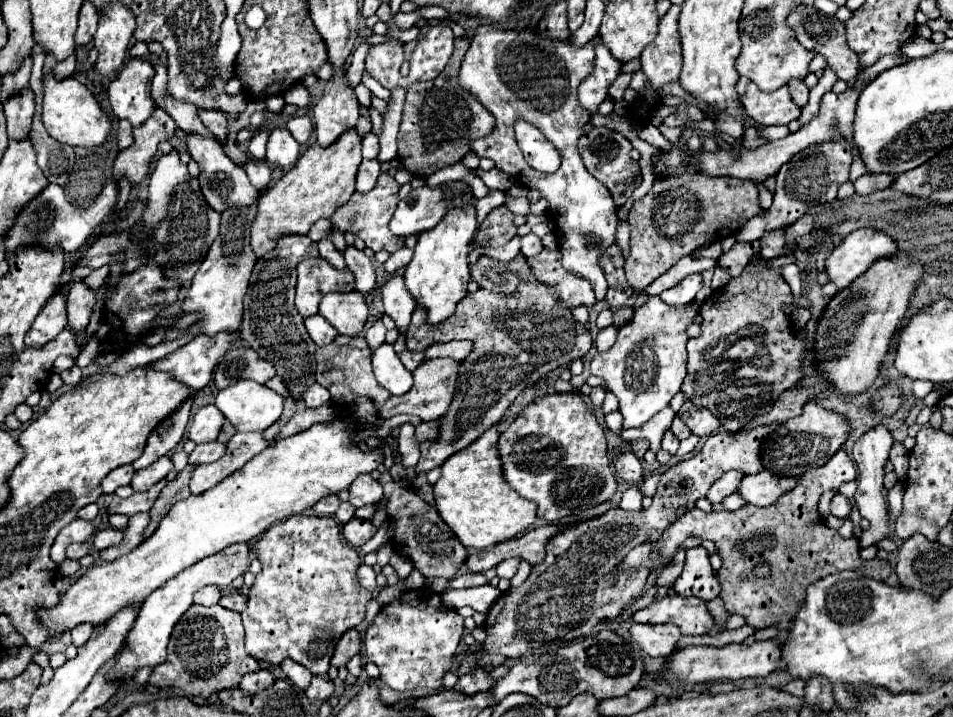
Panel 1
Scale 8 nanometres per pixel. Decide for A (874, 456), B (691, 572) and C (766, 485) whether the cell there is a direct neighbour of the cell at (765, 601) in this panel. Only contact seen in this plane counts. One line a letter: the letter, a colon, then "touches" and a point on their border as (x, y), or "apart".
A: touches (855, 466)
B: touches (719, 583)
C: touches (774, 502)

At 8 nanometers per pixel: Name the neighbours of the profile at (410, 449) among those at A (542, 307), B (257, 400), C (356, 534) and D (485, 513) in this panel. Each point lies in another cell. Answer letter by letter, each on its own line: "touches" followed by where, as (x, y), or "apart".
A: touches (419, 454)
B: apart
C: apart
D: apart

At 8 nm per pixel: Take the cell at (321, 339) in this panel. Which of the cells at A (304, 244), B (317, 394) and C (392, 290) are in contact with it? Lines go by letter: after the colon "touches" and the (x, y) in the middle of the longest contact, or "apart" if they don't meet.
A: touches (308, 332)
B: apart
C: apart

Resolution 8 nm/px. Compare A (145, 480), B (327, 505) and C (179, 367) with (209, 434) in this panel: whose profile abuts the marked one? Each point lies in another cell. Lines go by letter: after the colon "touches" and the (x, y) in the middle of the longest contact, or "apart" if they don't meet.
A: apart
B: apart
C: apart

